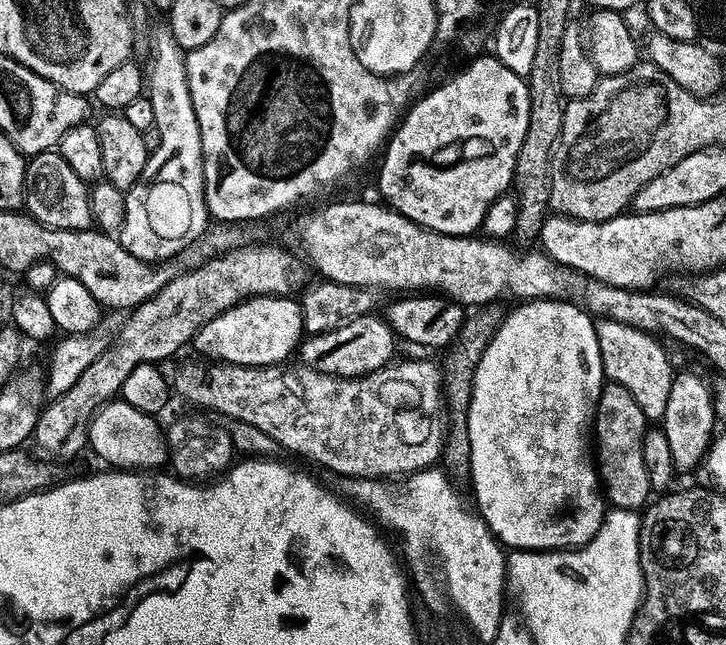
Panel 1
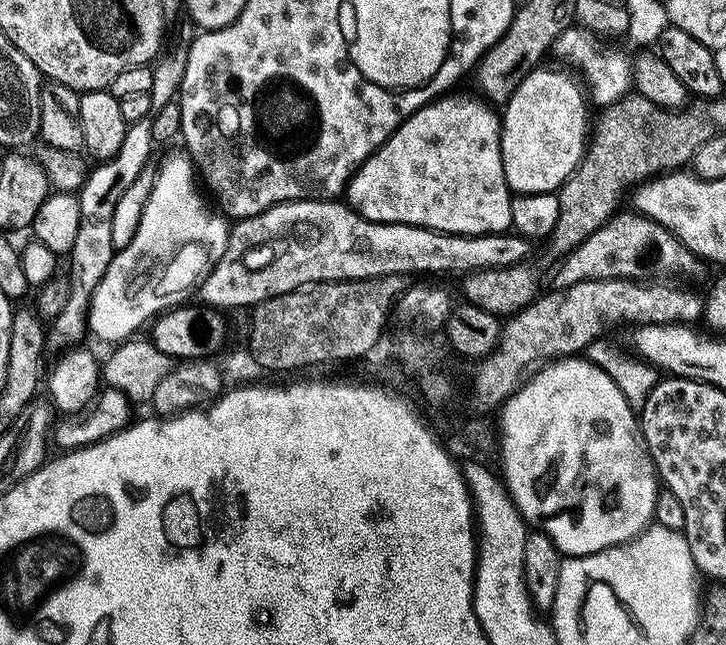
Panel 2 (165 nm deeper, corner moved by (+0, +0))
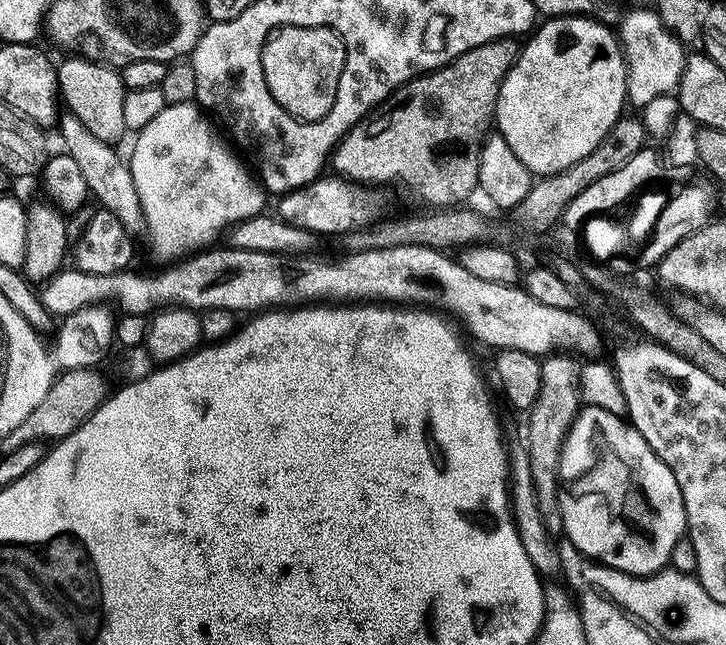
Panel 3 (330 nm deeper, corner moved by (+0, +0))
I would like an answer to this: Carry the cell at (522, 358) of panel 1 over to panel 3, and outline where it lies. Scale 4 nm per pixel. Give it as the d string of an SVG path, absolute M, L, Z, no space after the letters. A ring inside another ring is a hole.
M585 407L576 417L576 421L572 424L570 434L564 443L562 476L565 481L576 480L576 485L572 488L572 496L564 494L560 498L560 513L564 519L563 535L566 537L567 543L575 546L589 560L602 564L605 568L618 570L627 576L656 576L669 567L674 546L686 536L688 530L688 515L684 505L684 495L680 489L678 478L674 478L674 474L670 474L670 466L666 466L666 462L662 462L662 458L658 458L658 454L654 454L654 450L650 450L646 438L642 438L642 434L638 434L638 430L633 428L625 417L615 416L606 410Z

